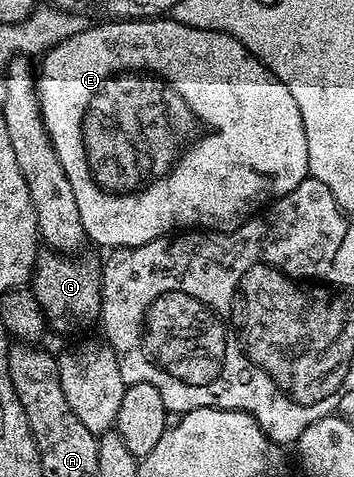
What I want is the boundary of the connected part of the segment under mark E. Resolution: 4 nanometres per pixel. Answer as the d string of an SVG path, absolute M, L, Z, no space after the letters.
M102 20L99 26L87 25L79 34L73 34L68 40L56 44L51 50L45 51L41 55L42 71L36 74L36 89L40 95L40 105L42 107L42 123L46 126L46 131L50 137L50 142L54 146L56 156L68 176L68 184L72 184L72 192L76 192L76 208L80 208L80 220L84 224L84 232L87 239L98 246L110 246L109 248L125 248L127 246L139 246L148 244L157 238L165 238L175 233L176 227L182 232L189 231L191 228L201 228L206 232L233 232L251 217L259 208L265 207L267 203L275 198L292 192L304 181L310 173L310 166L306 163L306 129L300 116L300 108L296 100L292 100L292 92L288 92L285 84L272 73L263 62L259 62L253 54L240 44L240 40L233 38L231 34L225 34L219 30L201 30L185 26L173 20Z

